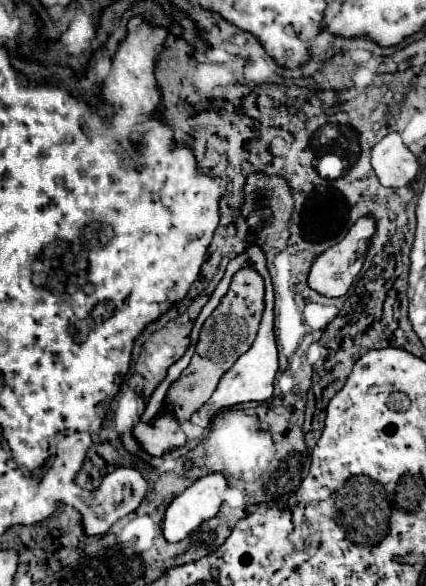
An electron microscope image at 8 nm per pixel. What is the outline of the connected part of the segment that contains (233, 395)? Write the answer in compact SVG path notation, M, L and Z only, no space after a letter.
M268 274L266 308L264 308L264 316L262 316L262 322L260 322L260 334L256 336L254 346L250 346L250 350L234 362L234 366L220 380L212 398L190 418L190 422L196 424L196 426L208 428L212 416L218 410L232 408L240 402L264 402L264 400L268 400L272 396L272 384L274 384L276 372L278 372L278 348L276 348L276 336L274 336L274 292L272 292L272 280L270 280L270 274Z

